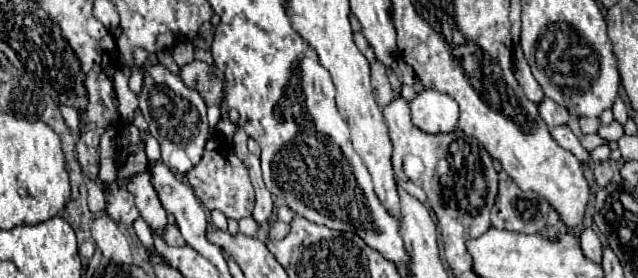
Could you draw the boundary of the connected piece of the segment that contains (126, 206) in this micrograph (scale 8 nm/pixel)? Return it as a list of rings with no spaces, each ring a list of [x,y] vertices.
[[[113,183],[111,187],[105,187],[105,195],[107,195],[105,211],[117,223],[131,225],[139,217],[139,211],[137,211],[137,207],[133,203],[133,195],[125,187],[119,189],[117,183]]]

